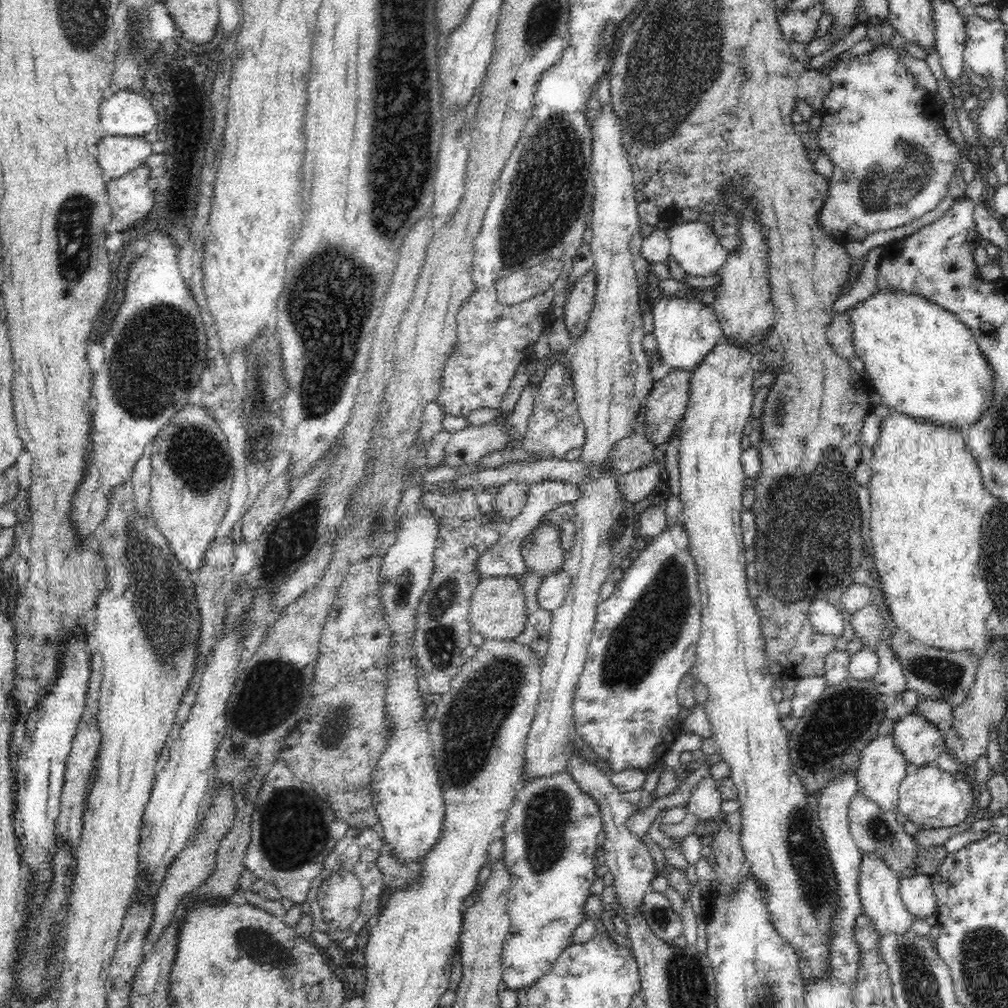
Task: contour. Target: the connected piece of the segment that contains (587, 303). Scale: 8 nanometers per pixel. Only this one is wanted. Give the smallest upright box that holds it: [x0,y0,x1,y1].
[563,268,596,337]

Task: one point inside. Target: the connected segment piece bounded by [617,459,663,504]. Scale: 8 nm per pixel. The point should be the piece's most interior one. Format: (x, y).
(636, 485)

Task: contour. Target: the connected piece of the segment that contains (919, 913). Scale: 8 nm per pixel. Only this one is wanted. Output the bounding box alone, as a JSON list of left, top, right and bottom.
[899,873,938,921]

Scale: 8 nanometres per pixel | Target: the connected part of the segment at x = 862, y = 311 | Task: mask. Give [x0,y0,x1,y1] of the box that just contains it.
[846,289,994,430]

